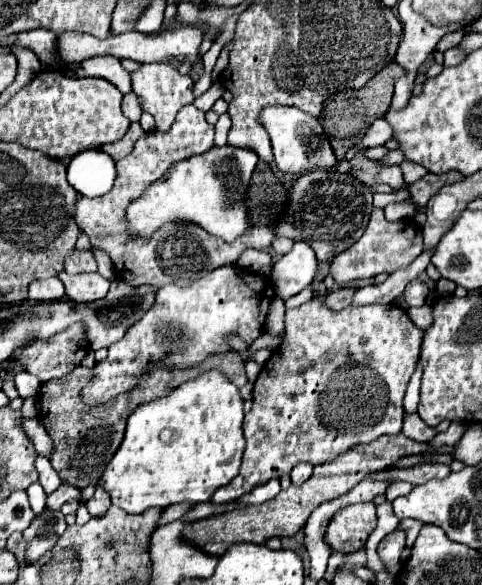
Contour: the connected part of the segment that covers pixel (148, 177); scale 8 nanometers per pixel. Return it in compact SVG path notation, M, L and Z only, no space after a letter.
M192 103L184 105L178 111L178 115L168 131L164 131L164 133L150 131L150 133L142 135L136 141L132 153L116 163L116 181L114 181L114 187L106 195L102 195L102 197L78 195L76 197L74 219L80 227L80 231L84 231L90 237L94 247L104 249L112 257L118 279L126 279L136 287L144 285L144 283L152 283L156 289L160 289L162 285L168 285L168 283L190 285L192 281L200 279L204 273L208 273L212 269L218 269L224 265L234 265L236 259L240 257L240 253L248 247L252 247L252 249L270 247L274 235L264 223L258 223L256 227L246 231L242 239L236 239L234 243L224 243L222 239L208 235L204 229L200 229L192 223L184 225L184 227L180 227L180 225L162 227L160 231L156 231L156 235L150 241L132 239L126 235L124 207L134 197L138 197L140 191L144 191L146 183L152 183L152 179L160 179L160 175L164 175L168 165L174 163L176 159L184 159L194 153L204 153L212 147L214 147L214 127L204 119L204 113L200 109L196 109Z

